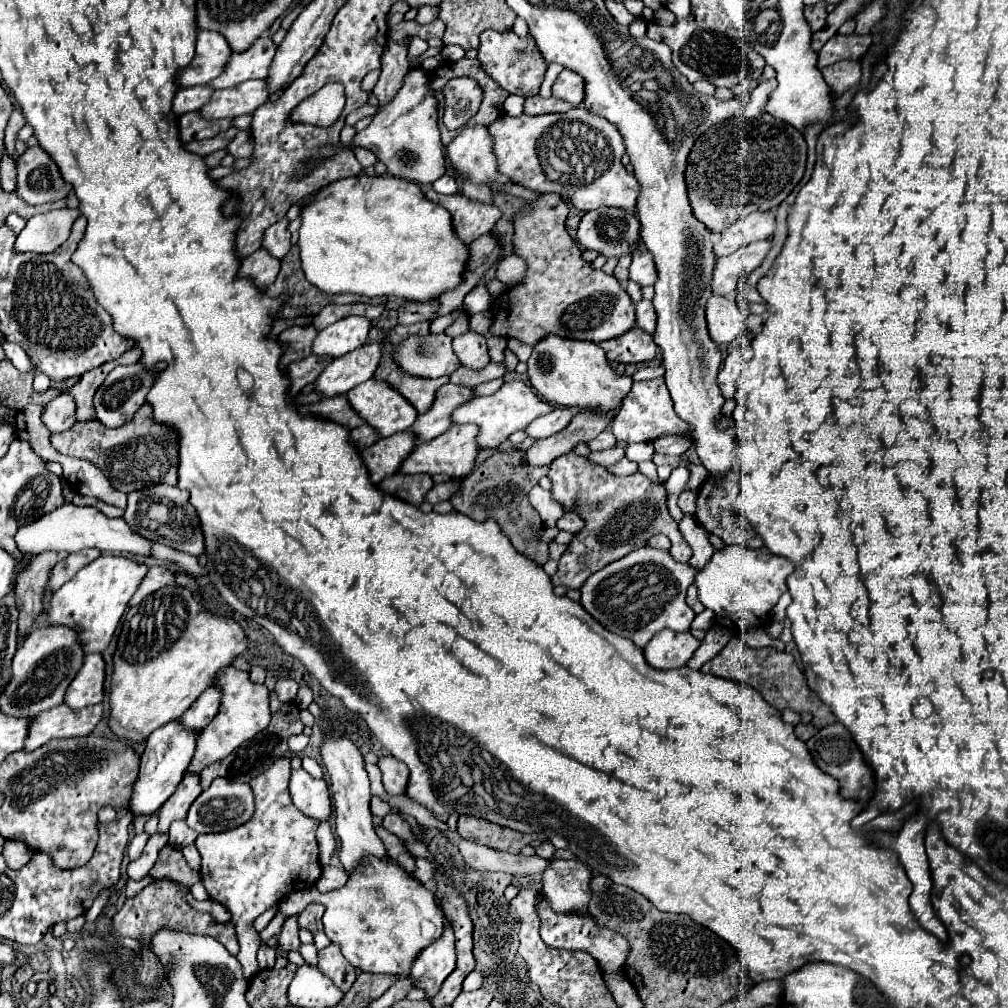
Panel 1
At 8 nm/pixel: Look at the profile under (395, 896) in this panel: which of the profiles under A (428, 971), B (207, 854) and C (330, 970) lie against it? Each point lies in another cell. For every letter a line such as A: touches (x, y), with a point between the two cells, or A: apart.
A: touches (427, 946)
B: touches (296, 890)
C: touches (343, 954)

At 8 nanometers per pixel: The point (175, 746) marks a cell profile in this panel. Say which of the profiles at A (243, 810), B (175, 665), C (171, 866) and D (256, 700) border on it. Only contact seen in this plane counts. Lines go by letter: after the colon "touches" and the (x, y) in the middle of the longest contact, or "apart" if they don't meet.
A: apart
B: touches (160, 727)
C: apart
D: touches (192, 754)

